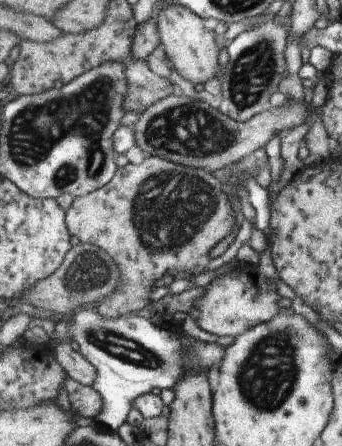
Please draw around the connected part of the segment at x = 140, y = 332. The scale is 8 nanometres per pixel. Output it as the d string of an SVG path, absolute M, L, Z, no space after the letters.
M97 306L78 310L68 324L73 341L78 343L79 352L95 366L97 380L95 388L103 398L103 412L96 423L108 430L119 430L129 418L139 396L151 394L151 390L175 390L185 374L190 371L190 347L192 340L185 333L162 329L147 318L125 315L111 320L103 318Z

